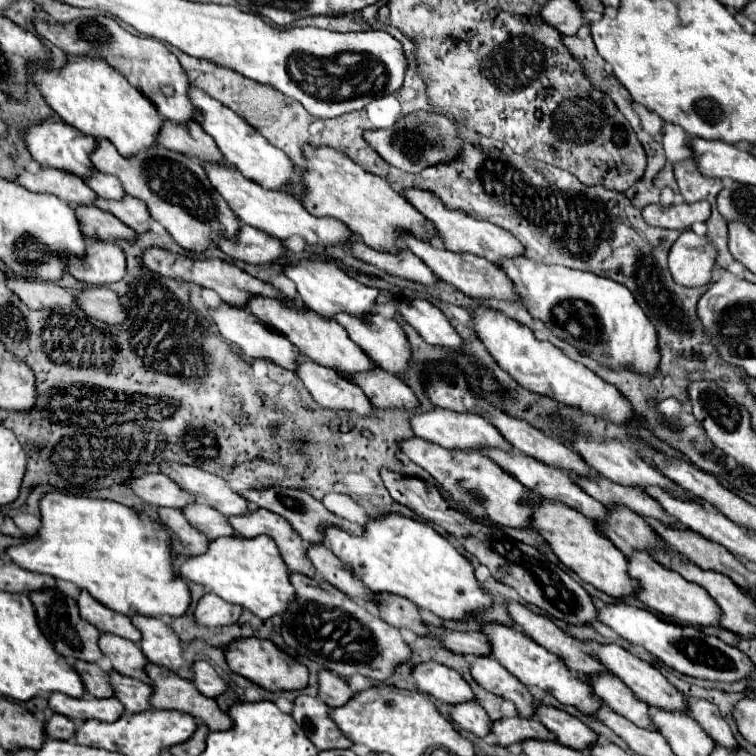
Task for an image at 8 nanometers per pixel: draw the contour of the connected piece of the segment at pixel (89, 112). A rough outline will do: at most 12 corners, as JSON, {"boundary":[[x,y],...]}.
{"boundary":[[102,60],[32,78],[66,124],[124,158],[164,124]]}

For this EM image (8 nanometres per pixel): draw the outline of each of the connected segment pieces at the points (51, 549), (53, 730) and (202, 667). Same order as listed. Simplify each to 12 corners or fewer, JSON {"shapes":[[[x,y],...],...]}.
{"shapes":[[[46,492],[6,554],[110,610],[182,616],[168,532],[132,508]],[[62,714],[46,720],[46,736],[70,740],[76,722]],[[196,660],[192,684],[204,696],[226,690],[222,678],[206,660]]]}

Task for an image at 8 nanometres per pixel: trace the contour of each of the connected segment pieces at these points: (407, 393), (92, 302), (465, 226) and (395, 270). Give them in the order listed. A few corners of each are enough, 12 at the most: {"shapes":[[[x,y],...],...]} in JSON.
{"shapes":[[[382,370],[354,376],[376,408],[418,410],[398,376]],[[106,286],[78,292],[90,318],[122,324],[128,318],[120,296]],[[402,192],[438,226],[446,250],[502,264],[524,256],[510,232],[464,212],[438,196]],[[362,242],[356,258],[390,276],[438,286],[436,274],[410,250],[378,252]]]}

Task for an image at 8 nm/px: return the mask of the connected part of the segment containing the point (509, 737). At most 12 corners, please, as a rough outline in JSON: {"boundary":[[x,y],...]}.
{"boundary":[[500,718],[490,730],[500,746],[554,740],[536,718]]}

